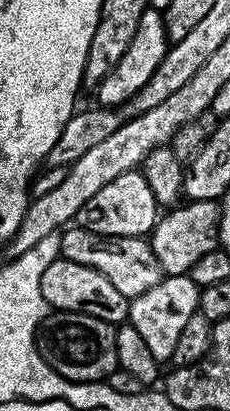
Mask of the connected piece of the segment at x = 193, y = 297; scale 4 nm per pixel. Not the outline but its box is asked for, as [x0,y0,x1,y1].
[127,274,200,364]

